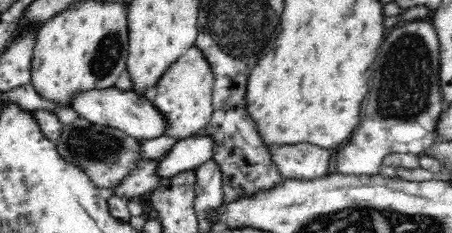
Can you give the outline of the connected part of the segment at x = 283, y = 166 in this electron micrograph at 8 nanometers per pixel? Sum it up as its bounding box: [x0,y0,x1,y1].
[264,141,329,179]

